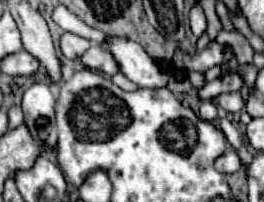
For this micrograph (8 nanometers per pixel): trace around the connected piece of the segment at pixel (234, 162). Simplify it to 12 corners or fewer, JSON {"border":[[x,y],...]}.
{"border":[[232,147],[214,161],[220,173],[236,173],[240,157]]}

